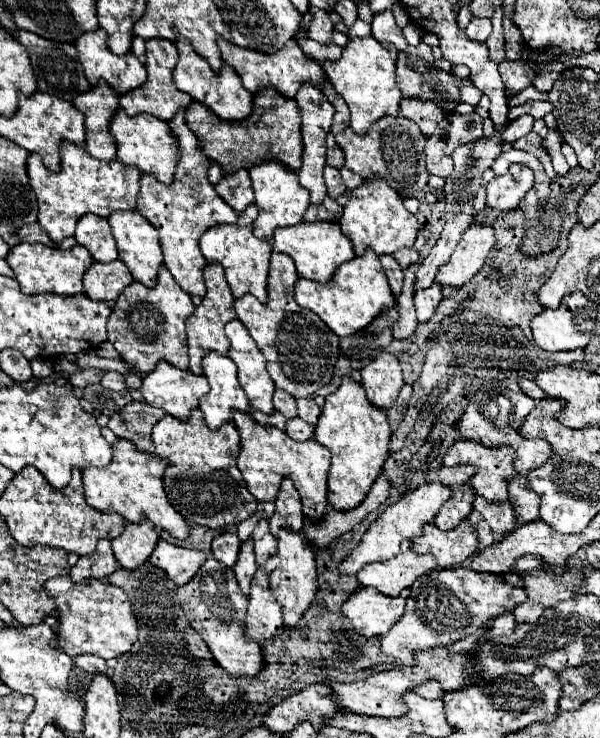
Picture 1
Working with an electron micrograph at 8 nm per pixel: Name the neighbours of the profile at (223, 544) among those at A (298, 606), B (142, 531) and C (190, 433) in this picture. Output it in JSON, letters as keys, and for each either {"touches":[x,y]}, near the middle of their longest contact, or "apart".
{"A":"apart","B":"apart","C":{"touches":[226,529]}}

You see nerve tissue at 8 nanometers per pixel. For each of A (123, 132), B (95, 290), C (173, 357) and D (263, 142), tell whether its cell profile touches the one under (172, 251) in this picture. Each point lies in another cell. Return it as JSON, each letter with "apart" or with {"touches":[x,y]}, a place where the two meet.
{"A":{"touches":[176,164]},"B":"apart","C":{"touches":[176,281]},"D":{"touches":[196,138]}}

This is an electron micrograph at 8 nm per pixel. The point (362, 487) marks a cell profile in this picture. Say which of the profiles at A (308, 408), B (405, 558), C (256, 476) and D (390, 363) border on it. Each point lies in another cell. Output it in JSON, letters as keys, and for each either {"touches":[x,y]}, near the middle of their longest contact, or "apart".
{"A":{"touches":[318,418]},"B":"apart","C":{"touches":[329,468]},"D":{"touches":[369,401]}}

